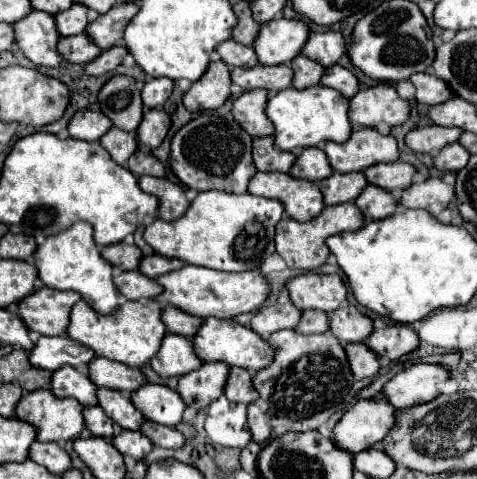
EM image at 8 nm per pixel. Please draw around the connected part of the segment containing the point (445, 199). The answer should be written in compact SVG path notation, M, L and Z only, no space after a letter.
M429 178L419 184L411 184L403 194L399 204L403 208L423 208L437 216L443 212L455 198L455 188L445 184L441 178Z

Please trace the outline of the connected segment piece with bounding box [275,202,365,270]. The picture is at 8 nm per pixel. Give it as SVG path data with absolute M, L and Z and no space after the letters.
M345 202L345 204L337 204L337 206L327 206L323 208L323 212L313 218L311 222L297 222L297 220L281 220L277 224L277 234L275 234L275 246L277 246L277 254L285 260L285 264L289 268L301 268L301 270L317 270L319 266L323 266L329 258L329 248L325 244L325 240L333 234L339 232L355 232L363 226L365 216L361 214L361 210L355 206L355 202Z

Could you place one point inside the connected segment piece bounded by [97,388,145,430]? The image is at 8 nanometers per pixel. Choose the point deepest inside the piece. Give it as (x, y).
(116, 405)

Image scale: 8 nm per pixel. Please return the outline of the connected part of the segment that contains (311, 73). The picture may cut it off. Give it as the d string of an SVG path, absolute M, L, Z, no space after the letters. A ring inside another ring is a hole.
M297 56L293 62L291 62L291 68L295 72L295 78L293 78L293 88L309 88L309 86L317 86L321 82L321 76L325 72L325 68L321 64L317 64L315 60L309 60L307 56Z

